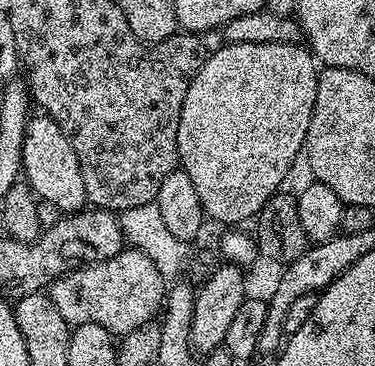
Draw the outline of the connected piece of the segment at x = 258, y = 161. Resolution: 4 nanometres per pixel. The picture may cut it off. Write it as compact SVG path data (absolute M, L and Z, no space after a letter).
M224 43L208 55L201 70L193 78L189 86L189 94L185 94L185 102L181 106L181 122L177 126L177 150L181 171L189 174L193 187L197 190L197 198L201 198L201 206L208 217L211 216L221 226L239 226L242 220L258 217L260 210L269 202L269 198L284 187L283 179L291 172L295 159L300 159L307 142L309 122L313 118L313 106L317 98L317 82L320 69L317 61L306 47L299 44L228 44Z

